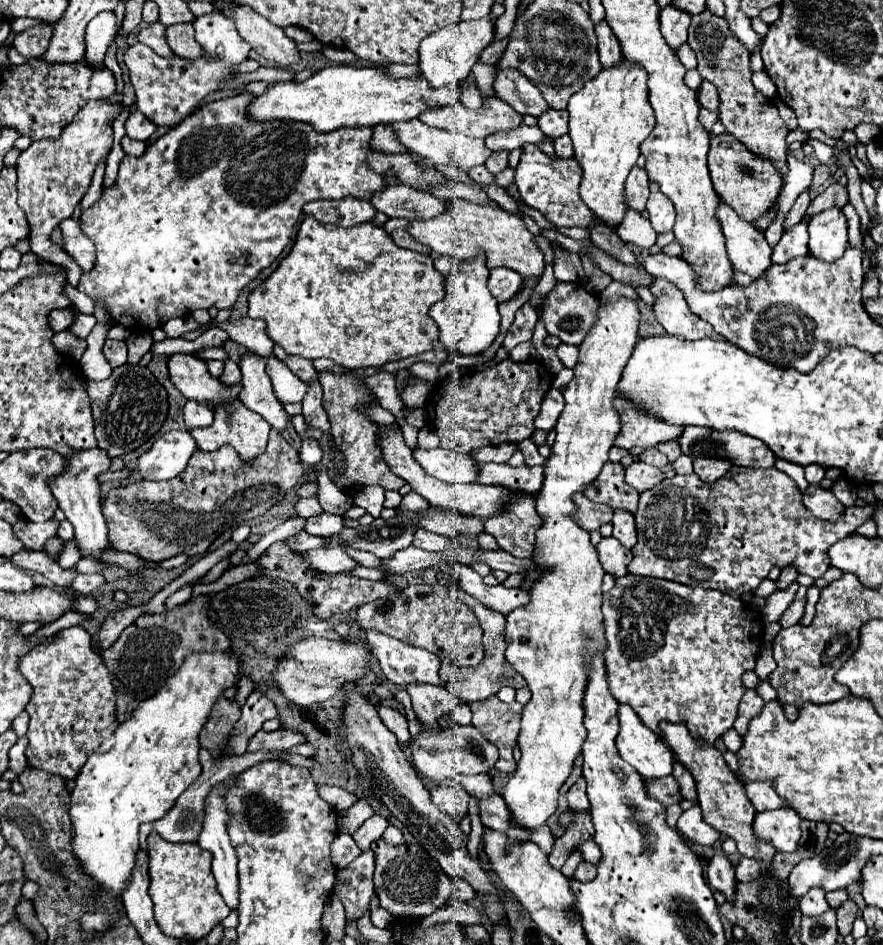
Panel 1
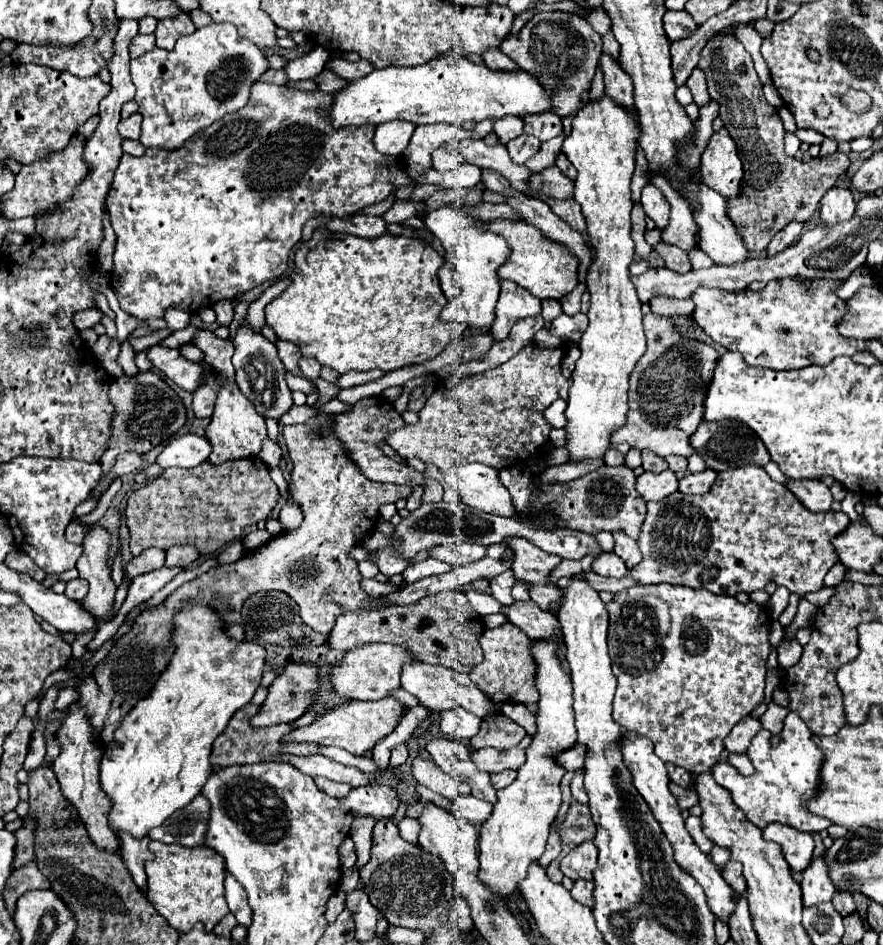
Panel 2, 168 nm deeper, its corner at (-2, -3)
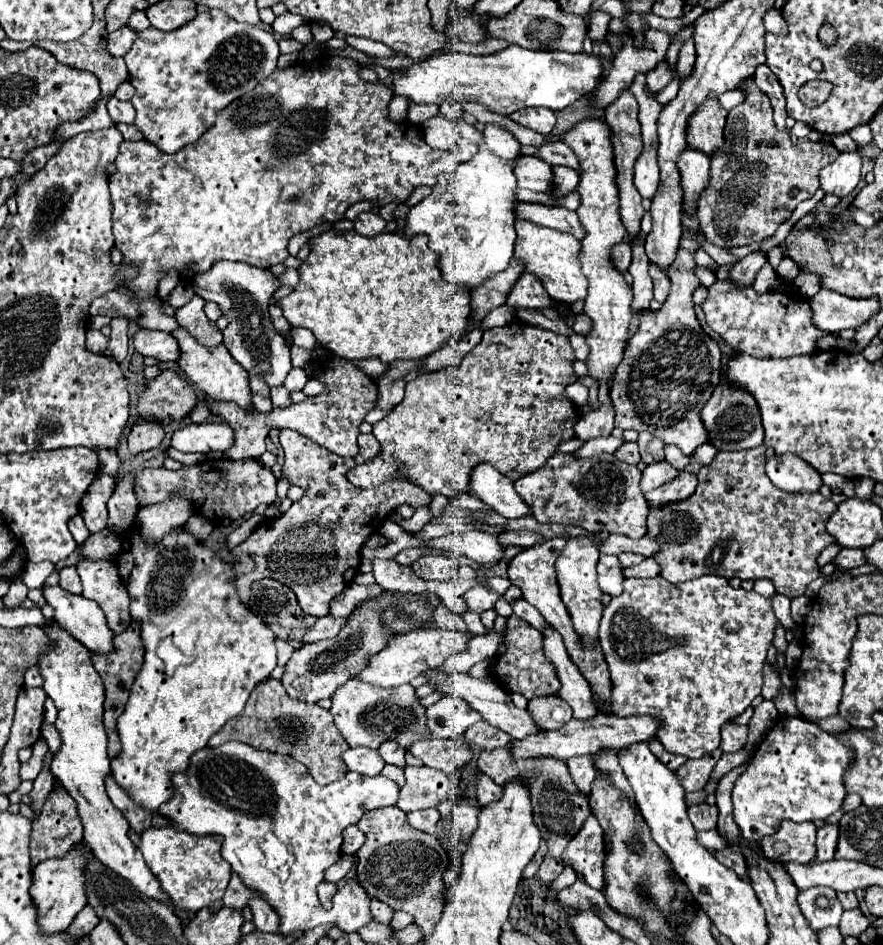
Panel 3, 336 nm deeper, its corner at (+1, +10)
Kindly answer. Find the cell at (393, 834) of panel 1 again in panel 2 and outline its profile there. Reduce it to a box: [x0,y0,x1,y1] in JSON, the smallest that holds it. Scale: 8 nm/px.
[398,817,420,843]

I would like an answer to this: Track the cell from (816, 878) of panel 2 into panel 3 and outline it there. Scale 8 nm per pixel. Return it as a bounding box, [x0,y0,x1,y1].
[813,824,837,862]

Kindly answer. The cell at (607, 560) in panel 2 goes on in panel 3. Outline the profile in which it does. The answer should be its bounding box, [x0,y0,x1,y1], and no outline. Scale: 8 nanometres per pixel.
[597,554,623,596]

